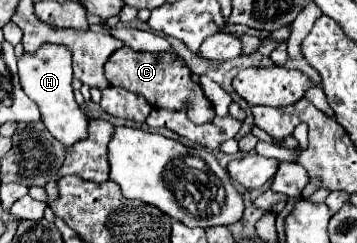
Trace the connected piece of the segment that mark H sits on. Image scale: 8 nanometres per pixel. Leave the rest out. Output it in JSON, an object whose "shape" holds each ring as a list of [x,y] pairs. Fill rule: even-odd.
{"shape":[[[47,44],[41,46],[37,54],[23,54],[19,58],[19,76],[21,86],[29,94],[29,98],[39,106],[43,114],[45,128],[63,144],[73,146],[75,142],[81,142],[87,138],[87,114],[77,106],[73,96],[73,72],[71,72],[71,54],[65,50],[65,46]]]}

